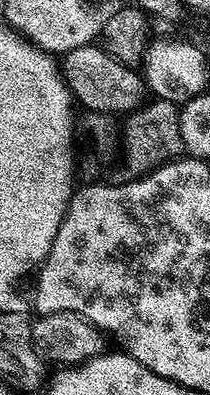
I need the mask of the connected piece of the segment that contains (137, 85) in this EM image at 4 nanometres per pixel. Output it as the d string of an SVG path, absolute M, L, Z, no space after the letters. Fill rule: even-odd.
M95 43L68 51L63 55L60 67L73 99L79 105L81 103L83 109L98 111L100 114L116 116L116 113L131 113L143 99L143 92L146 92L143 77L133 67L114 60L102 46Z

